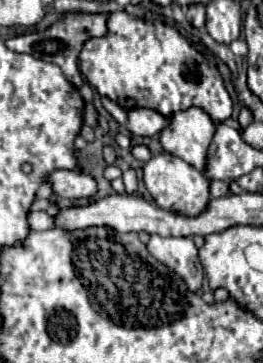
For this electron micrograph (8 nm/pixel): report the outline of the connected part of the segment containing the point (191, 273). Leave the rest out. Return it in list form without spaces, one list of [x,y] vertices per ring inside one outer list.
[[[151,235],[149,253],[187,281],[191,291],[197,291],[203,281],[203,267],[197,257],[197,247],[191,237],[159,237]]]

